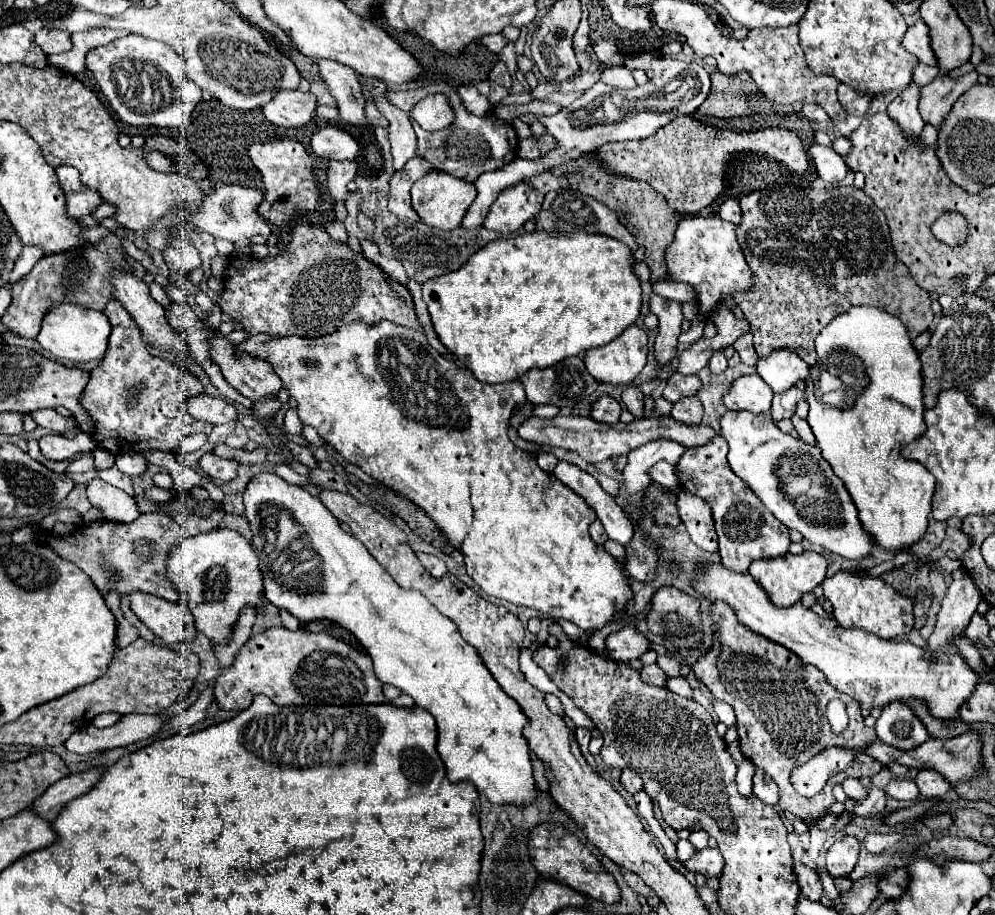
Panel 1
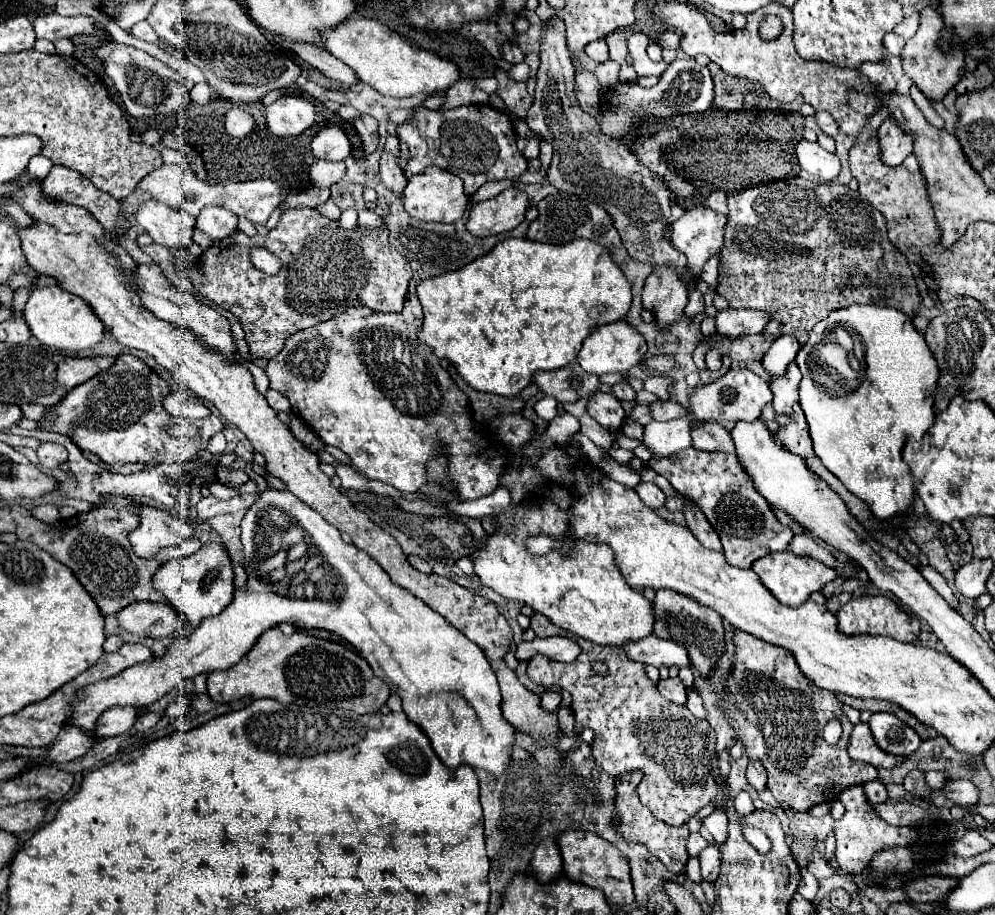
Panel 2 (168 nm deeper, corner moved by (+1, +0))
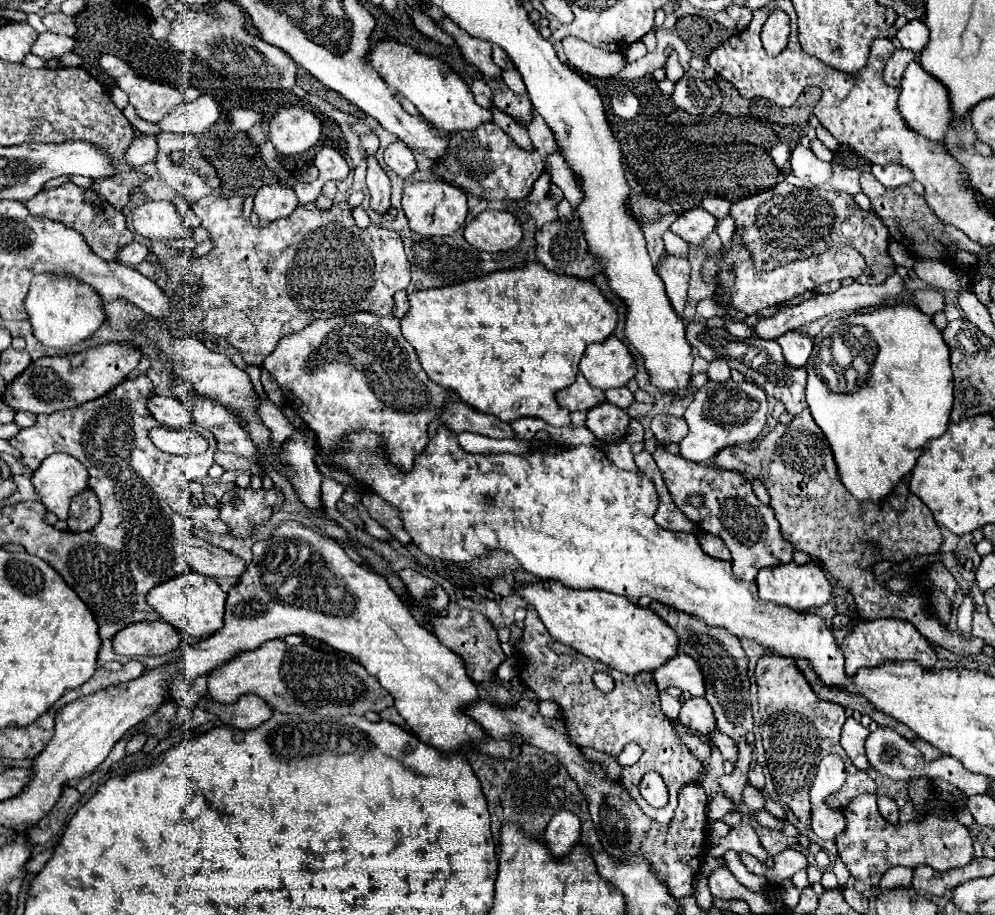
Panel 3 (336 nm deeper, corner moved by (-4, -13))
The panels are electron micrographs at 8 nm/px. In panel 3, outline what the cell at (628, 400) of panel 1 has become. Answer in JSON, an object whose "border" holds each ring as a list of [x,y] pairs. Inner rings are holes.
{"border":[[[622,386],[622,388],[616,388],[616,390],[608,390],[606,392],[606,400],[626,410],[634,402],[634,396],[632,396],[632,392],[626,386]]]}

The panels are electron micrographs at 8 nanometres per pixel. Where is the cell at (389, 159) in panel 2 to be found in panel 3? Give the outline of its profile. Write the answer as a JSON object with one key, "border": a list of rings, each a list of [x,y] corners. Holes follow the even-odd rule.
{"border":[[[394,142],[384,150],[384,162],[400,176],[400,178],[408,178],[414,170],[416,170],[416,160],[414,154],[408,152],[408,148],[404,148],[404,144]]]}

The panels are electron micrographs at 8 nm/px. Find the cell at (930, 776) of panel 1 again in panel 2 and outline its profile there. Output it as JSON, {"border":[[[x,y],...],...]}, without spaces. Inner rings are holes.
{"border":[[[951,779],[945,783],[945,787],[941,791],[949,801],[953,801],[955,805],[961,805],[961,807],[967,807],[967,805],[973,805],[979,801],[977,787],[967,779]]]}

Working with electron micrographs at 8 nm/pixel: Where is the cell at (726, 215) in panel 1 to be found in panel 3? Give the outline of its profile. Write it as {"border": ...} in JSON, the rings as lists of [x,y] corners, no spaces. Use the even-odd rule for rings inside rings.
{"border":[[[704,198],[702,206],[716,218],[724,218],[730,212],[730,202],[724,198]]]}

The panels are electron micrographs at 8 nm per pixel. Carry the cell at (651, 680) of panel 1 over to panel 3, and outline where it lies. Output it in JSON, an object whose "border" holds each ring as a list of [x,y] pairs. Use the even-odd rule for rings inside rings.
{"border":[[[690,698],[682,704],[680,720],[690,730],[700,732],[704,738],[710,740],[710,734],[716,730],[716,718],[712,712],[712,706],[706,698]]]}

